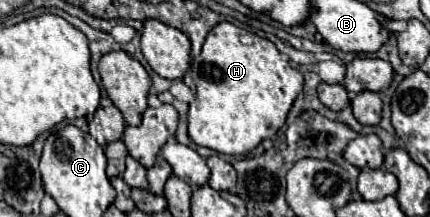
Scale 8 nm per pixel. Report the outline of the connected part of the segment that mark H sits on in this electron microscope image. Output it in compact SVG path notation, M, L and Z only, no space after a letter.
M227 21L215 25L207 35L201 55L197 61L191 61L191 77L197 87L197 105L189 107L189 137L201 147L227 155L249 153L263 139L277 133L277 129L285 123L295 97L303 89L303 75L289 65L287 55L279 53L269 39L239 29Z

